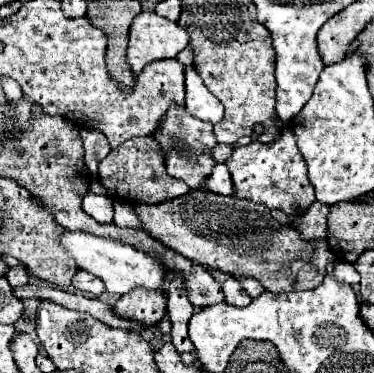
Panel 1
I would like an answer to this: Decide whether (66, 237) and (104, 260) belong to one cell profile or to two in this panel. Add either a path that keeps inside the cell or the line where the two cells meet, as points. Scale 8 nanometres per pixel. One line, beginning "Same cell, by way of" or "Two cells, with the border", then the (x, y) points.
Same cell, by way of (85, 248)

